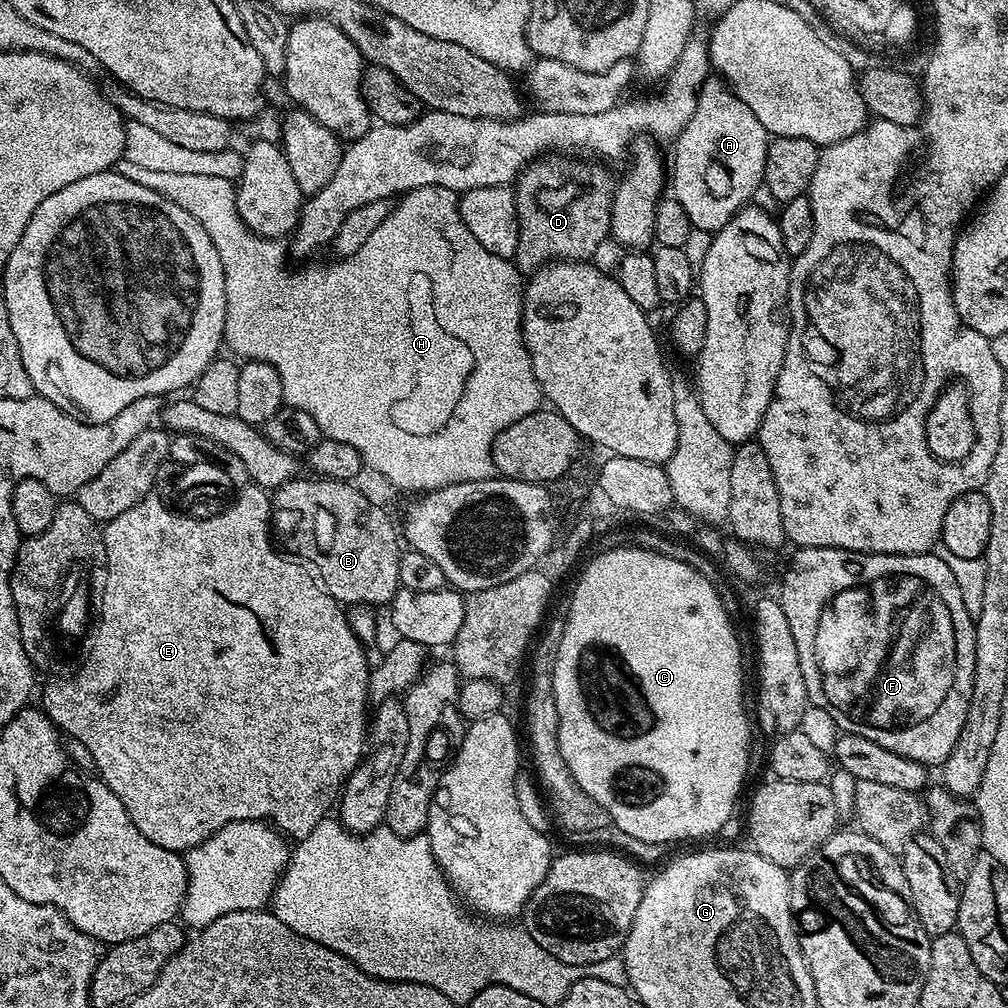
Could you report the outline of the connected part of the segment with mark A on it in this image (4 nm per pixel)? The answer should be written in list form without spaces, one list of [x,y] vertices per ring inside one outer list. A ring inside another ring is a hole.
[[[716,76],[705,80],[700,88],[694,114],[674,142],[676,153],[672,156],[672,164],[670,160],[671,199],[682,202],[682,210],[690,214],[690,222],[697,233],[715,234],[762,188],[769,139],[770,134],[755,117],[750,106],[746,106],[737,95],[734,95],[723,80]]]

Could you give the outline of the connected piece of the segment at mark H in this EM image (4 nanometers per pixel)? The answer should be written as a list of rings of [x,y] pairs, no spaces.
[[[123,158],[116,163],[114,171],[118,174],[122,174],[122,178],[130,178],[130,182],[138,182],[138,186],[146,186],[146,190],[154,190],[158,194],[162,194],[168,200],[172,200],[178,206],[182,206],[182,210],[194,214],[194,218],[198,218],[198,222],[202,222],[202,230],[206,230],[206,234],[210,234],[210,242],[214,242],[214,250],[218,250],[218,258],[222,258],[224,277],[226,278],[226,326],[224,327],[224,344],[226,348],[229,348],[229,350],[233,352],[229,353],[231,353],[233,357],[239,358],[241,361],[261,360],[270,366],[274,366],[274,370],[278,370],[278,378],[282,378],[282,394],[284,395],[284,402],[287,407],[306,410],[306,414],[310,414],[310,418],[314,418],[314,422],[318,422],[321,433],[323,433],[327,439],[346,442],[348,445],[354,446],[354,450],[358,450],[358,454],[364,460],[364,468],[368,470],[373,468],[382,479],[389,480],[400,492],[423,494],[426,492],[437,492],[439,488],[444,488],[448,484],[461,484],[462,482],[478,482],[479,480],[493,479],[492,447],[498,438],[498,434],[502,434],[502,430],[506,430],[506,426],[514,426],[514,422],[518,422],[518,418],[526,418],[526,414],[537,411],[542,404],[542,393],[538,386],[538,378],[534,378],[534,366],[530,366],[530,354],[524,345],[524,331],[520,329],[520,319],[524,313],[522,273],[512,260],[498,258],[498,254],[490,254],[490,250],[486,250],[486,246],[482,246],[482,242],[478,242],[478,238],[474,238],[474,234],[470,234],[470,230],[466,230],[466,222],[462,220],[462,214],[460,213],[460,196],[457,195],[457,193],[445,192],[438,186],[422,186],[421,188],[415,188],[412,192],[403,193],[398,200],[400,205],[398,205],[397,208],[395,205],[395,207],[389,211],[386,222],[382,222],[382,226],[378,226],[378,230],[374,230],[374,234],[370,234],[370,238],[366,238],[366,242],[362,242],[362,250],[358,250],[352,256],[337,259],[335,261],[337,264],[328,264],[325,268],[300,268],[297,272],[288,273],[289,253],[286,251],[286,248],[286,253],[284,253],[284,248],[280,245],[283,243],[276,238],[257,236],[251,228],[246,226],[246,222],[242,222],[242,218],[238,214],[238,206],[236,205],[236,184],[233,183],[233,181],[203,174],[173,174],[159,172],[158,170],[149,170]]]

